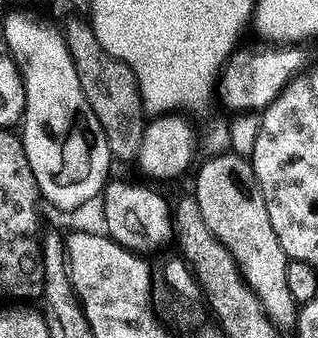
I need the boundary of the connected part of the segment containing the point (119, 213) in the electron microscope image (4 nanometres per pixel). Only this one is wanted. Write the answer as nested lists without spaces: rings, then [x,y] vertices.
[[[109,181],[103,190],[104,222],[108,225],[107,237],[125,246],[141,256],[147,255],[147,250],[160,250],[168,241],[173,241],[177,233],[174,221],[174,206],[167,202],[151,185],[135,186],[132,182]]]

